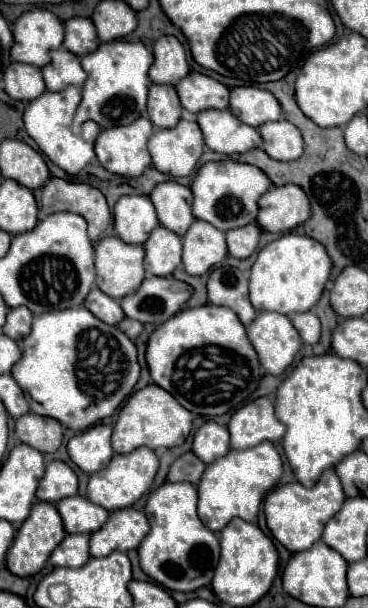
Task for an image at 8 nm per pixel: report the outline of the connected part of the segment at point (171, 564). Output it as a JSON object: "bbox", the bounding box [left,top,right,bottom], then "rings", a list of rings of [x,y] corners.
{"bbox":[138,481,220,591],"rings":[[[166,481],[150,493],[146,501],[146,517],[150,533],[138,547],[140,567],[148,577],[174,591],[196,591],[212,581],[220,557],[220,543],[216,535],[204,527],[196,513],[198,491],[192,483]]]}

